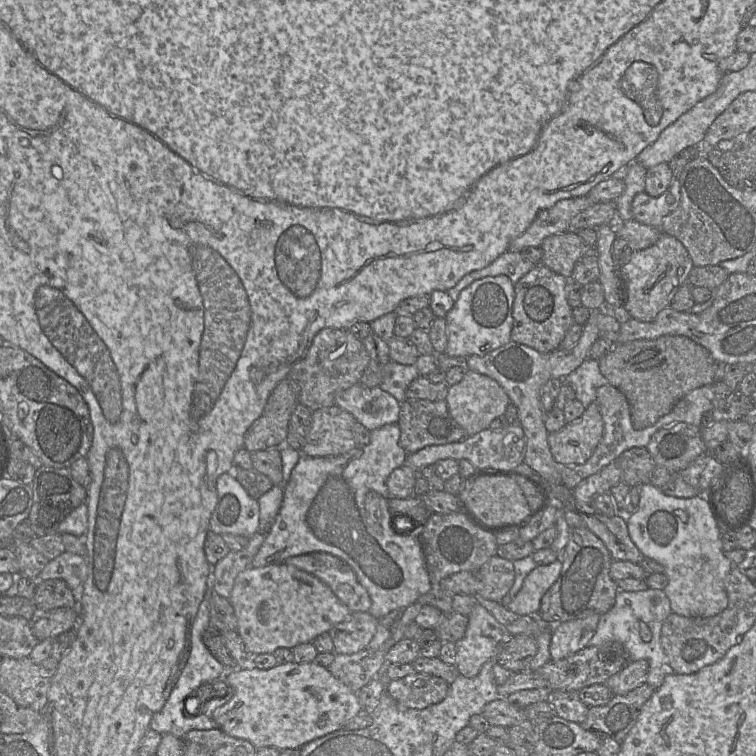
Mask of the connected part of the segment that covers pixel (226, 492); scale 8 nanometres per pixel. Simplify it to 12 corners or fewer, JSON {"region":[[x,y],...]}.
{"region":[[228,472],[210,530],[251,537],[259,505]]}

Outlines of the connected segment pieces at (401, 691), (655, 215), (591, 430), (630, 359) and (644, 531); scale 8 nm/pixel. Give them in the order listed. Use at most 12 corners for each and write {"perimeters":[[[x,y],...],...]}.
{"perimeters":[[[416,671],[388,681],[386,691],[403,708],[441,702],[449,686]],[[679,178],[657,197],[632,200],[633,219],[660,228],[681,201]],[[596,402],[548,434],[554,460],[584,464],[602,440]],[[684,336],[615,344],[599,360],[635,430],[714,385],[715,360]],[[639,488],[626,516],[672,612],[713,617],[734,564],[704,495]]]}

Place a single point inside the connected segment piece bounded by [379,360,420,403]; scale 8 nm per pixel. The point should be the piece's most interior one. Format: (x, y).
(396, 378)

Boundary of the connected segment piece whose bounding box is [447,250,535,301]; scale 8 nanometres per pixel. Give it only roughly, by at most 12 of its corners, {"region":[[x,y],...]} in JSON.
{"region":[[507,250],[488,266],[466,274],[447,293],[456,301],[472,282],[505,275],[513,284],[535,265]]}

